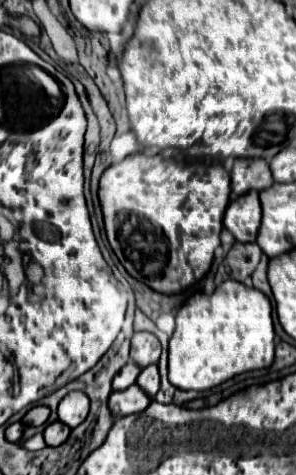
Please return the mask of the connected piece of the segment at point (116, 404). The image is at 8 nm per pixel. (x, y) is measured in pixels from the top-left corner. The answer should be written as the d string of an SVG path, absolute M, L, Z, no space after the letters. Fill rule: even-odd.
M133 384L131 388L125 390L115 390L109 396L109 410L115 418L127 416L127 414L139 414L149 406L151 398L145 396L145 392Z

